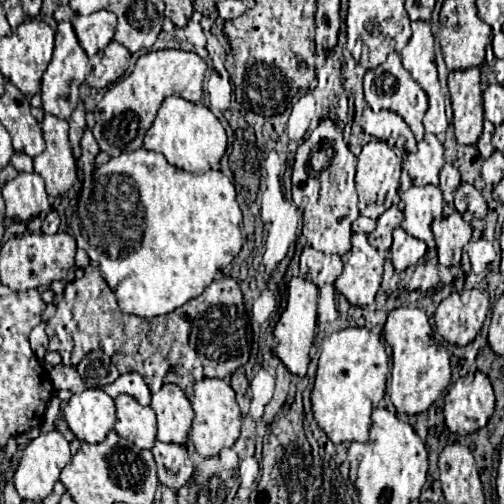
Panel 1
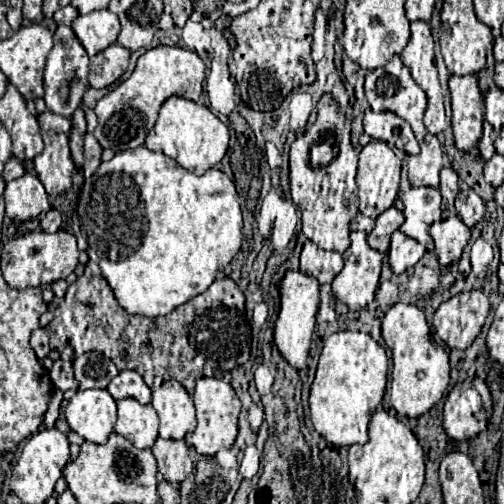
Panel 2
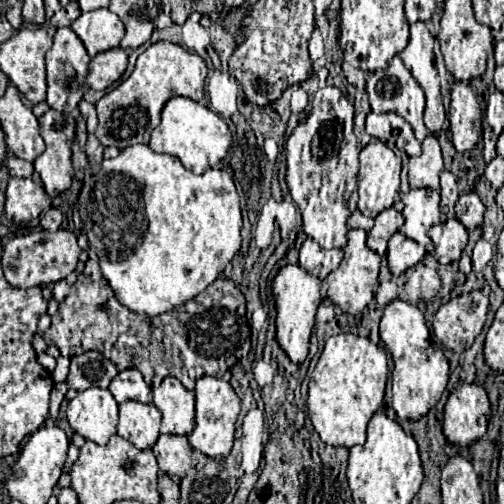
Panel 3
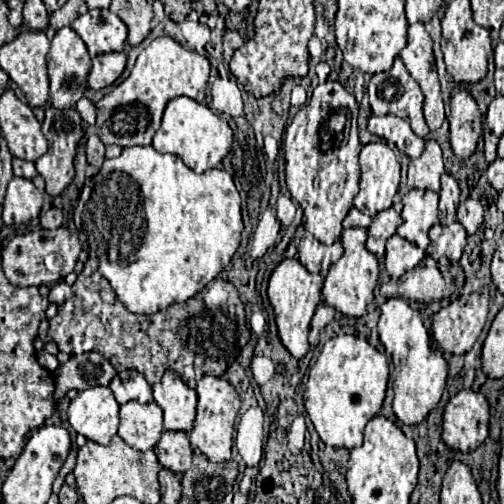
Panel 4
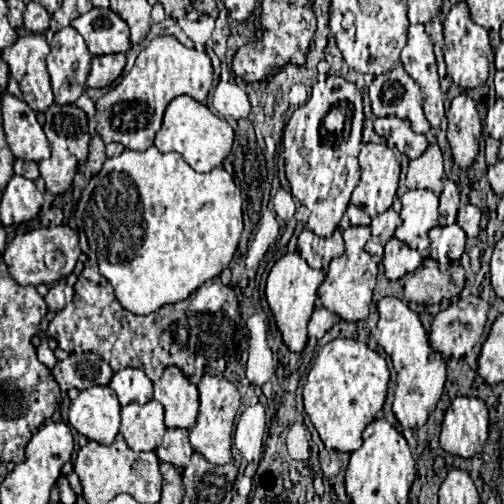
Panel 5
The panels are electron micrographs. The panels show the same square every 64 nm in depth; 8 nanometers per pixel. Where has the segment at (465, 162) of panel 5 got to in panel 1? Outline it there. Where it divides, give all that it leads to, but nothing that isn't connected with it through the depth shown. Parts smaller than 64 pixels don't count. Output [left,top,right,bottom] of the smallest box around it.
[448,68,482,144]

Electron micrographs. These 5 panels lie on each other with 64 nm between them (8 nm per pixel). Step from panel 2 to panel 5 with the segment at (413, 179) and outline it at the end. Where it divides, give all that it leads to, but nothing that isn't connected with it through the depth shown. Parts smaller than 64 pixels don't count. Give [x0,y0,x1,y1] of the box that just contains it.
[406,144,444,194]

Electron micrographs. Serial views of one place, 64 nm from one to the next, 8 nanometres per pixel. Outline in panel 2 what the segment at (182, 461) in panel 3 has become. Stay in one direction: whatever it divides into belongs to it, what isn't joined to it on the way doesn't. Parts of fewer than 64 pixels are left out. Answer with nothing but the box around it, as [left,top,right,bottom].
[152,438,194,486]

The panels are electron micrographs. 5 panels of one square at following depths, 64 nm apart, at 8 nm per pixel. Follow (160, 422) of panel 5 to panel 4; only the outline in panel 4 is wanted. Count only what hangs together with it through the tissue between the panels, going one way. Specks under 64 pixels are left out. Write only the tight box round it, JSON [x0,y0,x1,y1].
[118,400,162,452]

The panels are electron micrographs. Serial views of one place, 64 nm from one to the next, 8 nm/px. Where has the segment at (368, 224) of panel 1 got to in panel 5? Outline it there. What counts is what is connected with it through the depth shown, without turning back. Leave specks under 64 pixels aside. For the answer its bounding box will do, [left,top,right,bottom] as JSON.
[340,204,370,230]

